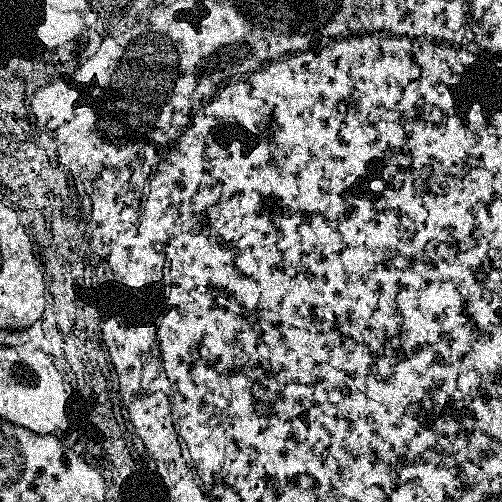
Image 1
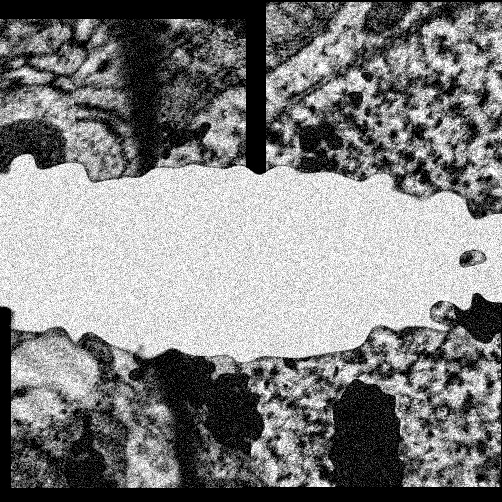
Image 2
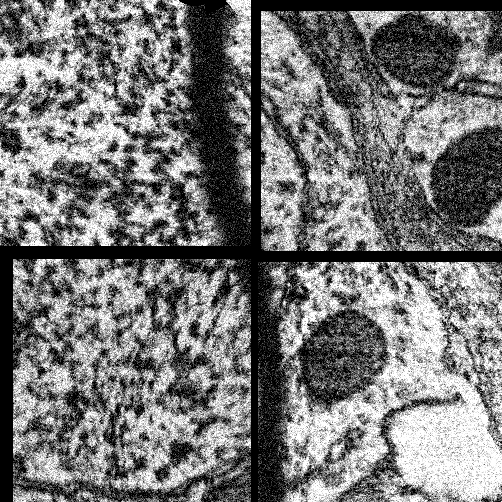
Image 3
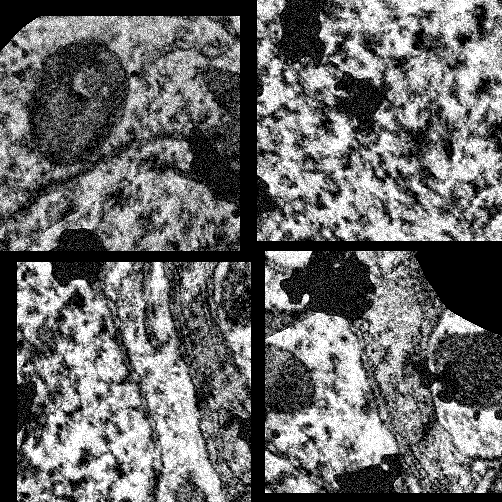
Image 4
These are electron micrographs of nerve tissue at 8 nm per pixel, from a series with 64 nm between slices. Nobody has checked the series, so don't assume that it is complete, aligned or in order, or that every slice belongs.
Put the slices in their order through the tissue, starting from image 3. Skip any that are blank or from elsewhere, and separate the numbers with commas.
3, 4, 2, 1

